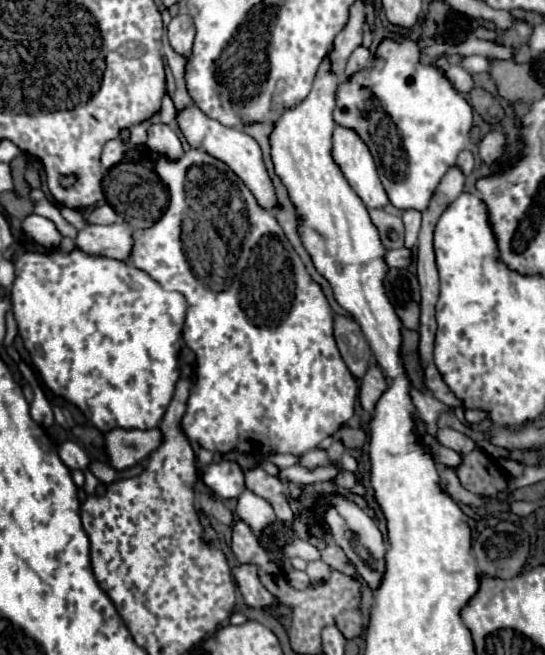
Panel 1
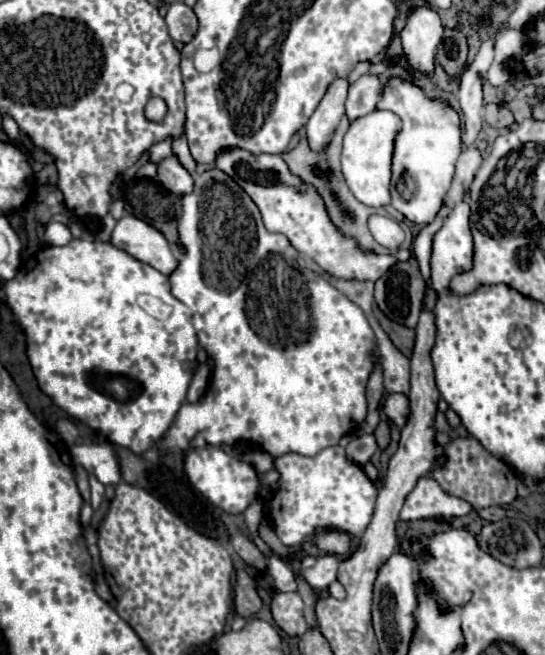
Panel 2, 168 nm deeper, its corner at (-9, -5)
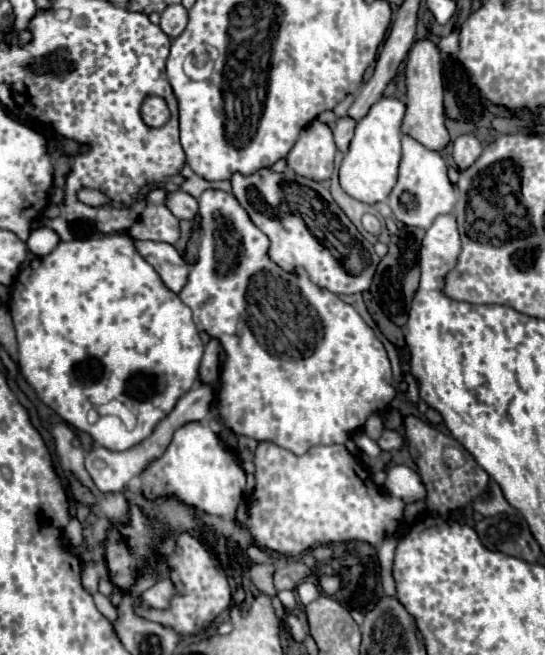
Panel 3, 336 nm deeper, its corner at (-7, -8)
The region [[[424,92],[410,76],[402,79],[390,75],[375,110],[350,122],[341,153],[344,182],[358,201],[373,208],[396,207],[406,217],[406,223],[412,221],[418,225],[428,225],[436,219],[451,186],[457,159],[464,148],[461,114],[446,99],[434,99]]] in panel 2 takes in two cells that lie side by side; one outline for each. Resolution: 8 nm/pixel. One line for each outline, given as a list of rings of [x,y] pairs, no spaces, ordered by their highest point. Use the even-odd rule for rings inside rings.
[[[390,75],[375,107],[375,110],[391,111],[400,118],[401,127],[394,138],[391,161],[391,207],[406,217],[406,223],[412,221],[418,225],[428,225],[436,219],[464,148],[461,114],[446,99],[434,99],[424,92],[410,76],[402,79]]]
[[[374,110],[368,115],[356,118],[348,127],[344,136],[341,153],[341,173],[344,182],[354,197],[373,208],[391,207],[391,161],[394,138],[401,127],[400,118],[391,111]]]

